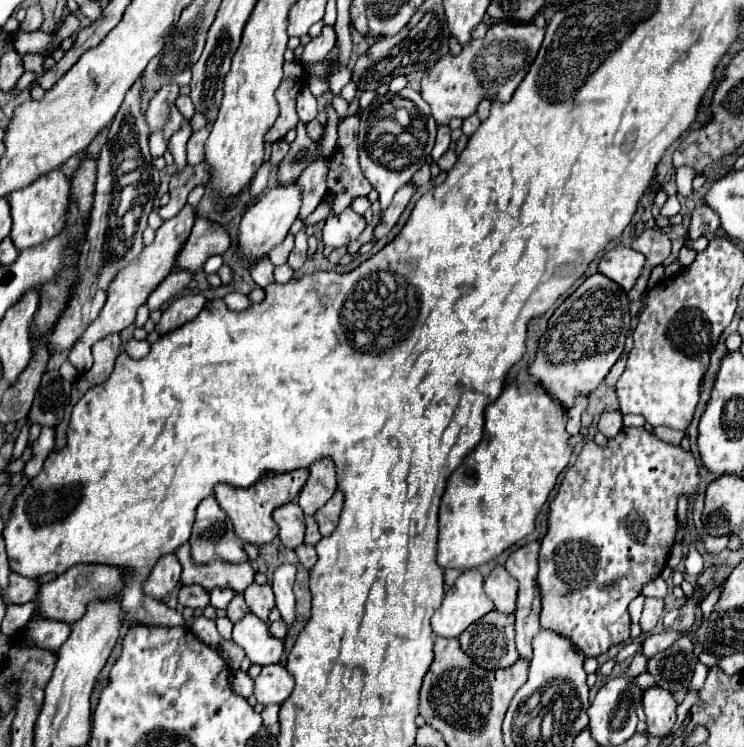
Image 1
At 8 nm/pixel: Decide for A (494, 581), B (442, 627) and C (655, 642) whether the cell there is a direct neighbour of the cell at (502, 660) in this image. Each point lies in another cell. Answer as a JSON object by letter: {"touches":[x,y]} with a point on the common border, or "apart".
{"A":{"touches":[502,612]},"B":{"touches":[475,621]},"C":"apart"}

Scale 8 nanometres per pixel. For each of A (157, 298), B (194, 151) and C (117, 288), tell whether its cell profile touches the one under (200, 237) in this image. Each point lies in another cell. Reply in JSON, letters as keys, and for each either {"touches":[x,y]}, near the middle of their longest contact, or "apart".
{"A":{"touches":[185,270]},"B":"apart","C":{"touches":[185,242]}}

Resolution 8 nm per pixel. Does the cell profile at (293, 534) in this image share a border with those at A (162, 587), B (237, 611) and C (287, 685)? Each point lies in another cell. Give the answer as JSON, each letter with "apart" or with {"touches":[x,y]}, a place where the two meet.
{"A":"apart","B":"apart","C":"apart"}

